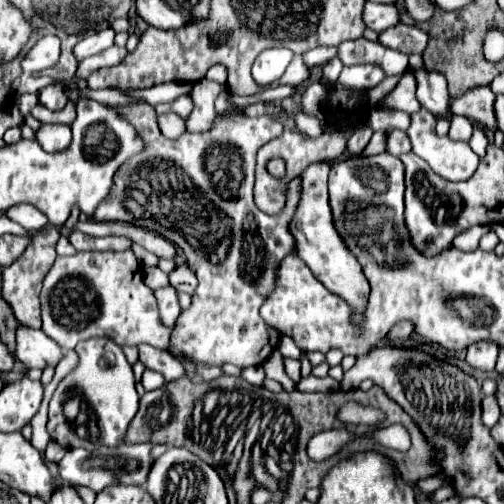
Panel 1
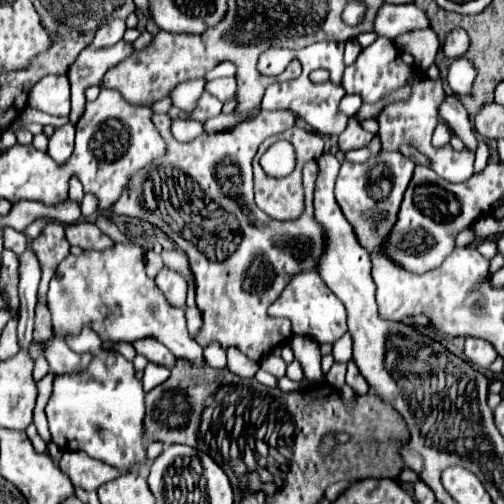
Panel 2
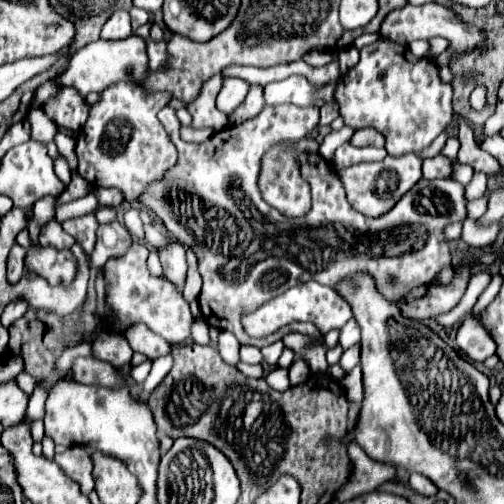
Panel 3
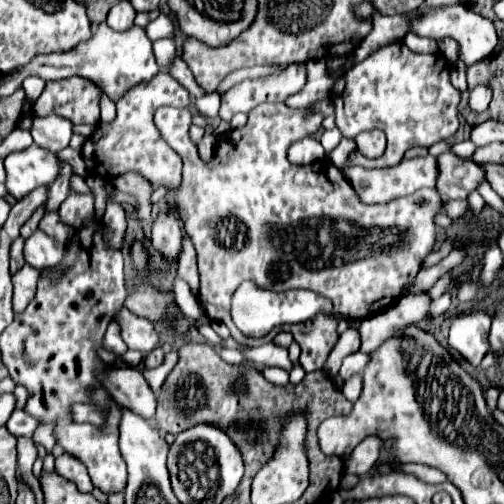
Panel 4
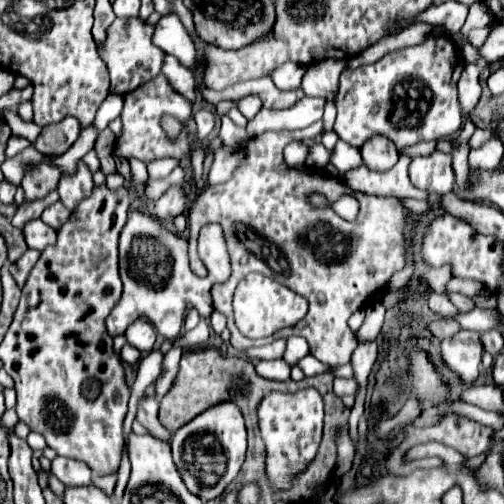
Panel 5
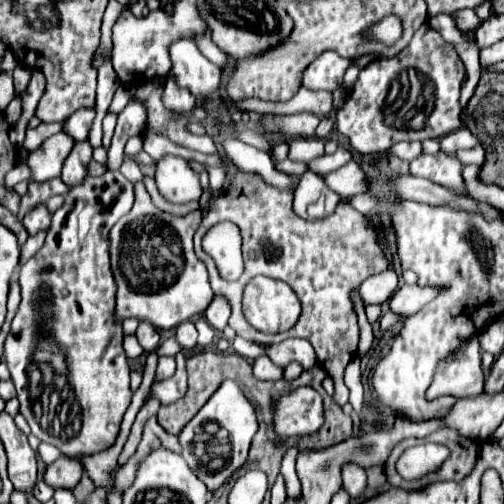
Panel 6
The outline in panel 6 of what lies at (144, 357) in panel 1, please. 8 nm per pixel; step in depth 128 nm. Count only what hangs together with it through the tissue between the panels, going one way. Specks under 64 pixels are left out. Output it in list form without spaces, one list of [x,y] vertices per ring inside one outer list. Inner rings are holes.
[[[140,322],[140,324],[138,324],[136,338],[138,338],[140,346],[142,346],[146,352],[156,350],[156,348],[158,348],[158,342],[160,342],[158,330],[156,330],[152,324],[148,324],[148,322]]]

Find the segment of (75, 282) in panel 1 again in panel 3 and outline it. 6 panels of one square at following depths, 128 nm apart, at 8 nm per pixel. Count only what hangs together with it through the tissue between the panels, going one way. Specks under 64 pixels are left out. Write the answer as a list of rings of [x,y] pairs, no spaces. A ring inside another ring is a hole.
[[[132,240],[126,254],[110,258],[104,264],[104,278],[106,278],[106,306],[112,312],[106,316],[110,328],[118,334],[128,328],[128,324],[146,324],[152,332],[166,338],[172,346],[182,344],[190,336],[192,326],[192,312],[184,296],[166,280],[152,276],[146,268],[148,248],[136,240]],[[32,248],[28,252],[30,268],[48,280],[50,286],[70,286],[78,276],[78,262],[70,250],[54,248]]]

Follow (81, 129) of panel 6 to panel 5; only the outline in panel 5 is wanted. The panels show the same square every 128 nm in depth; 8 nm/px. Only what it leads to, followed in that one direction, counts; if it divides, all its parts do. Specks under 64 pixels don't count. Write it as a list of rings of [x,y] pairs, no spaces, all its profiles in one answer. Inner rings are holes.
[[[66,116],[62,122],[46,126],[42,134],[36,138],[34,148],[42,154],[62,154],[62,150],[70,148],[76,138],[78,138],[78,120]]]

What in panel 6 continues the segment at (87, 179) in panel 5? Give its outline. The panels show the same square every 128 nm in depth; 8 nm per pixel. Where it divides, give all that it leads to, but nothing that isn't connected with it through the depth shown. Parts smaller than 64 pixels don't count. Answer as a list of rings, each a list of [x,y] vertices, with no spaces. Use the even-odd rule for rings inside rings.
[[[76,142],[70,156],[64,162],[62,168],[62,180],[68,188],[74,188],[76,184],[82,184],[88,176],[88,164],[92,160],[92,146],[88,142]]]

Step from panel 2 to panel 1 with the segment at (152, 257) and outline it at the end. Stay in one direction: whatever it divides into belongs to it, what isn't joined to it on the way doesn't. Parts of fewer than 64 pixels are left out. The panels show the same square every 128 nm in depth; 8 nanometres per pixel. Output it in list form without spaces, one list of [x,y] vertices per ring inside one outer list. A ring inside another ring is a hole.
[[[158,266],[146,270],[146,284],[148,284],[148,288],[152,288],[152,290],[158,290],[158,288],[166,288],[166,286],[170,286],[168,276],[166,276]]]

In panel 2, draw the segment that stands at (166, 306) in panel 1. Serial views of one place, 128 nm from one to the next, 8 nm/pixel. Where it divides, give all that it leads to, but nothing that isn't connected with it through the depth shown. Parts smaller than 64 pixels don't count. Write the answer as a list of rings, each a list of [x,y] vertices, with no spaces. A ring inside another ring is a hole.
[[[162,268],[160,274],[156,276],[156,286],[164,292],[164,298],[168,300],[168,304],[176,304],[176,308],[184,308],[186,280],[180,274],[168,268]]]

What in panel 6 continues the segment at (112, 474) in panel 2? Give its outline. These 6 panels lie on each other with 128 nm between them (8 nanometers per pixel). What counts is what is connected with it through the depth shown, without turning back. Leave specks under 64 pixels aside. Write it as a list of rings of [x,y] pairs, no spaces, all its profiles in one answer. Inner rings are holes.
[[[60,456],[56,462],[52,462],[44,472],[44,482],[54,488],[76,488],[80,482],[80,476],[84,474],[84,466],[76,458]]]

